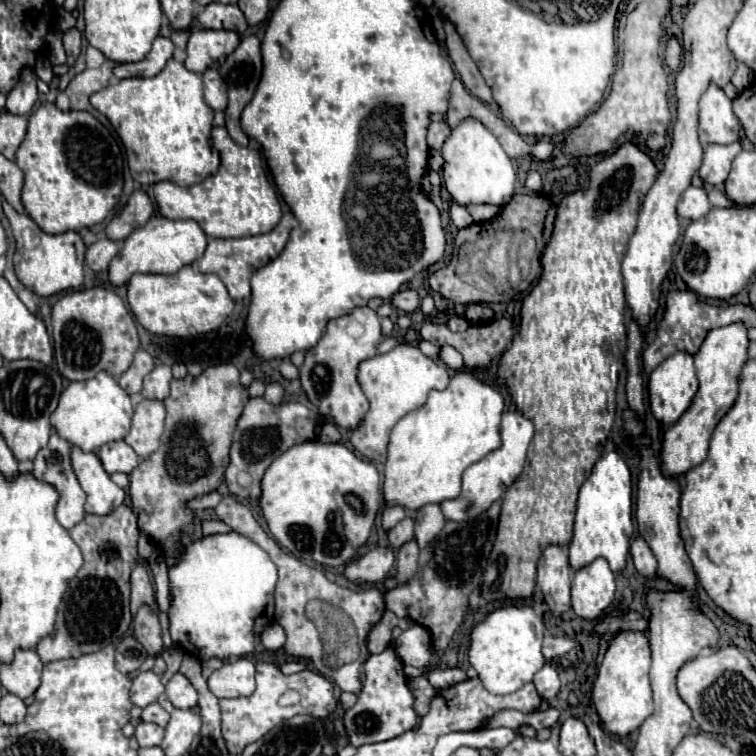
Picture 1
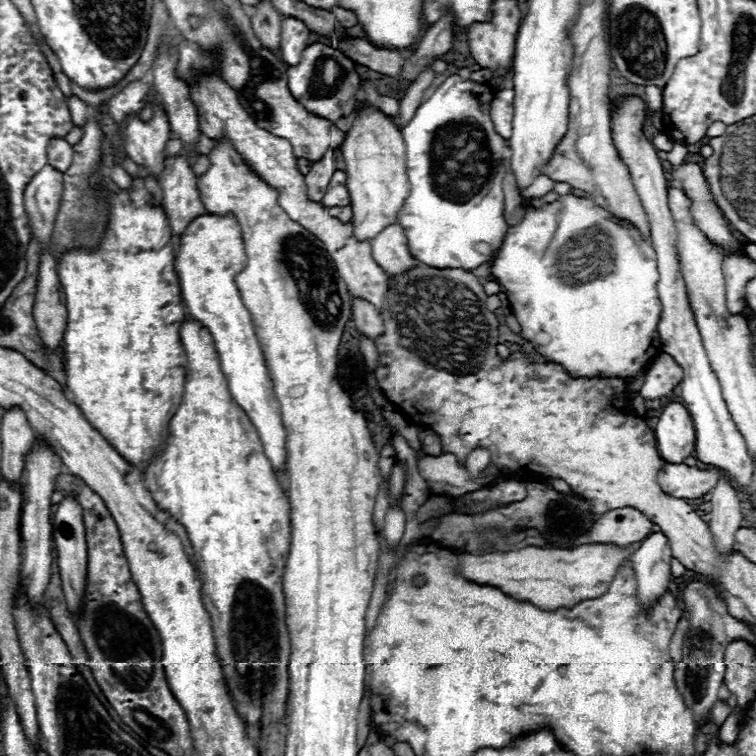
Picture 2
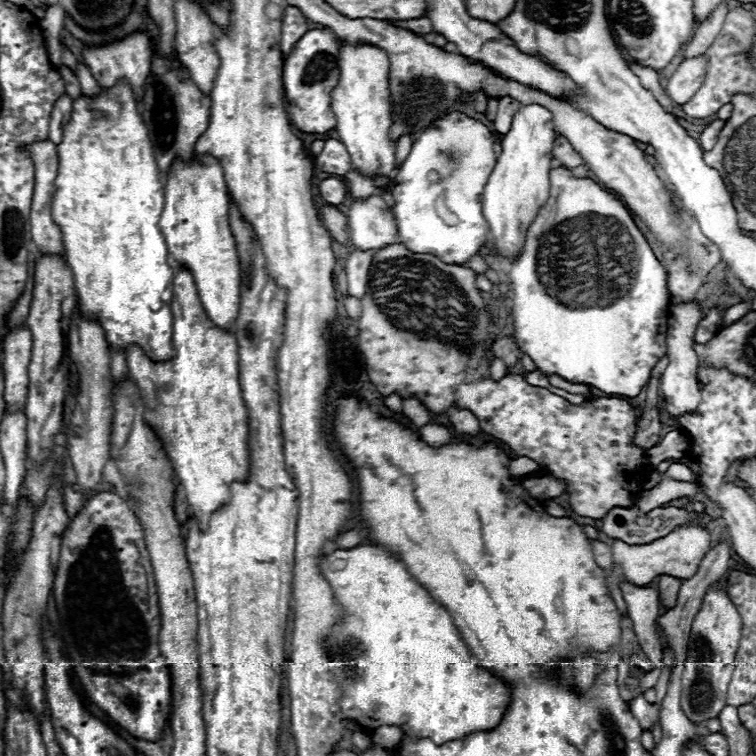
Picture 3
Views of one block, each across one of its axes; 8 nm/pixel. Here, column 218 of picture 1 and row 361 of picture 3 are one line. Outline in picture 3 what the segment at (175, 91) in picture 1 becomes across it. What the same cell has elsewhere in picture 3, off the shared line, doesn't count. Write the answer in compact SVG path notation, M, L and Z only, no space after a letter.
M122 80L122 84L116 84L114 88L108 88L108 90L100 88L98 96L94 96L94 98L88 98L88 96L82 94L80 98L74 100L72 106L74 106L72 118L64 124L62 142L56 146L56 150L58 150L58 174L56 174L56 180L54 180L56 192L54 192L54 200L52 200L52 218L62 230L66 262L72 268L72 274L74 274L74 288L76 288L76 294L78 294L80 308L82 308L82 312L86 316L92 316L92 318L100 320L100 324L102 324L102 328L106 332L106 340L110 342L110 346L126 350L128 344L134 342L134 344L140 344L144 348L144 352L154 362L166 362L166 360L170 360L176 354L174 348L172 348L172 316L168 314L168 310L164 310L164 308L170 306L170 300L172 300L172 276L174 276L174 270L168 264L168 250L166 250L166 244L164 244L164 236L160 234L160 230L156 226L158 218L160 218L160 212L162 212L162 204L164 204L166 174L160 172L160 168L158 168L158 164L154 160L154 154L152 154L152 148L150 148L150 138L148 138L148 132L146 132L146 122L142 120L138 100L134 98L132 88L130 88L130 84L126 84L126 80Z

